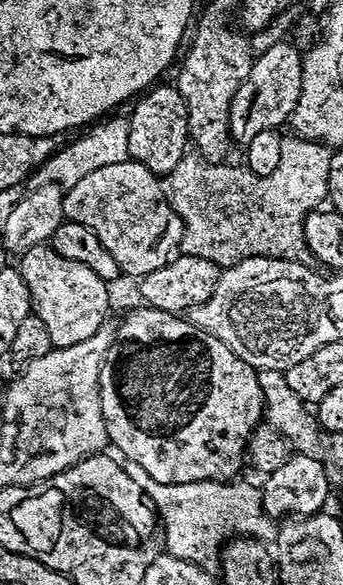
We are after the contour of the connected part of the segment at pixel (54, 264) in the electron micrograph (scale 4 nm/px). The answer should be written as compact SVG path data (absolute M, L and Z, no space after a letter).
M48 244L28 248L21 254L20 262L33 313L44 320L44 328L48 328L55 348L80 344L80 340L88 340L97 330L103 329L110 294L106 291L108 283L100 280L92 268L84 268L84 264L76 264L76 260L60 256Z

